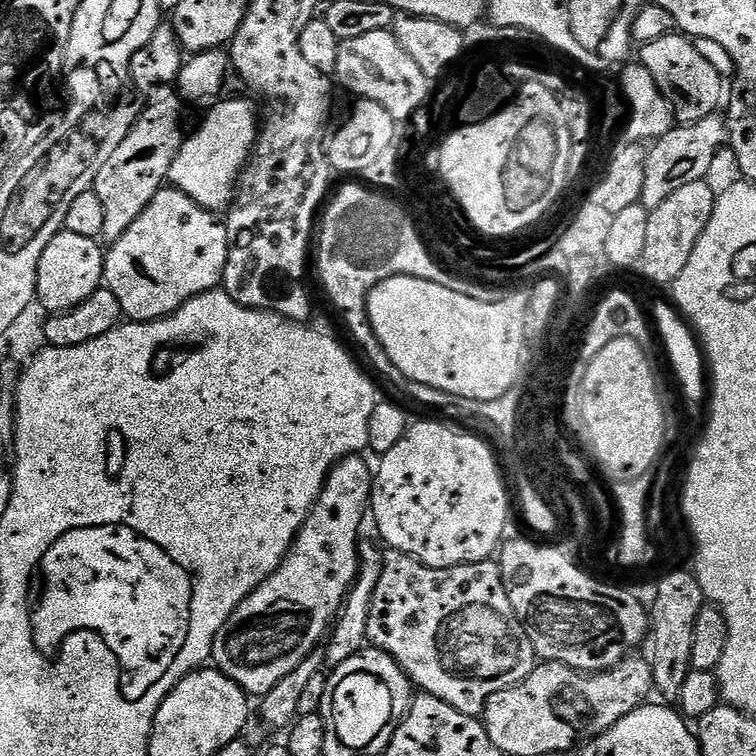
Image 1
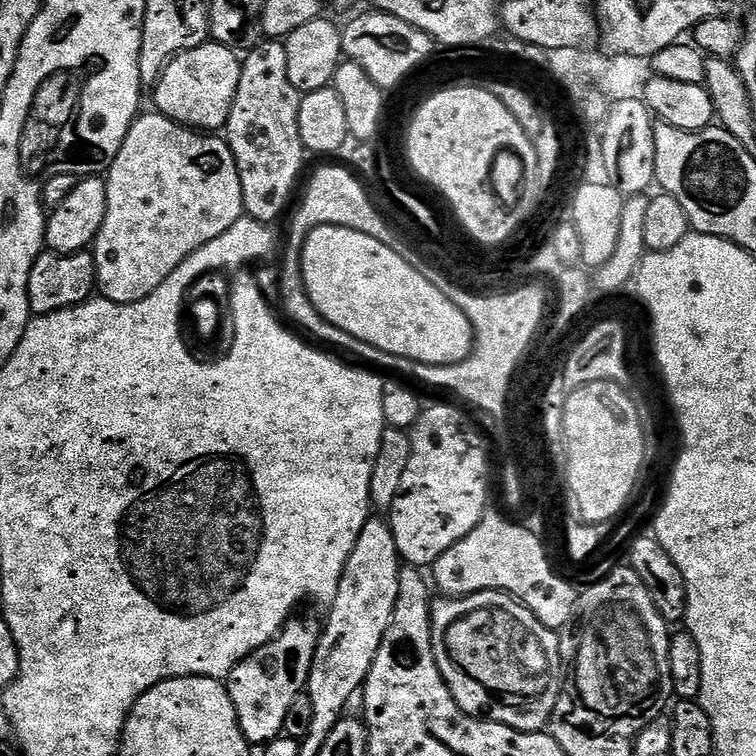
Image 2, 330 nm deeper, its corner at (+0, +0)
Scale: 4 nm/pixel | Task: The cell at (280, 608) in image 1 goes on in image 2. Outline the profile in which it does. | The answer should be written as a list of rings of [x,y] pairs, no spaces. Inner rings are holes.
[[[289,619],[273,640],[238,662],[226,678],[226,687],[234,702],[240,729],[249,745],[263,746],[281,735],[286,710],[290,710],[294,698],[298,698],[298,694],[308,687],[310,666],[314,662],[322,628],[312,620],[296,619]]]

